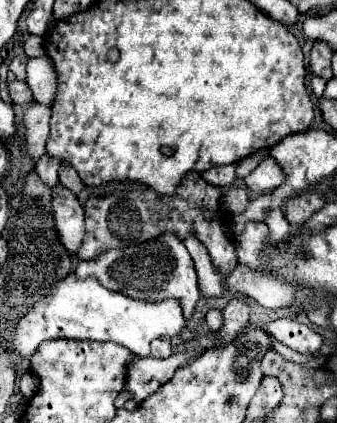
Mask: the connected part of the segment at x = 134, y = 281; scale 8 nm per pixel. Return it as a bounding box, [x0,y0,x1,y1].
[74,231,200,319]

